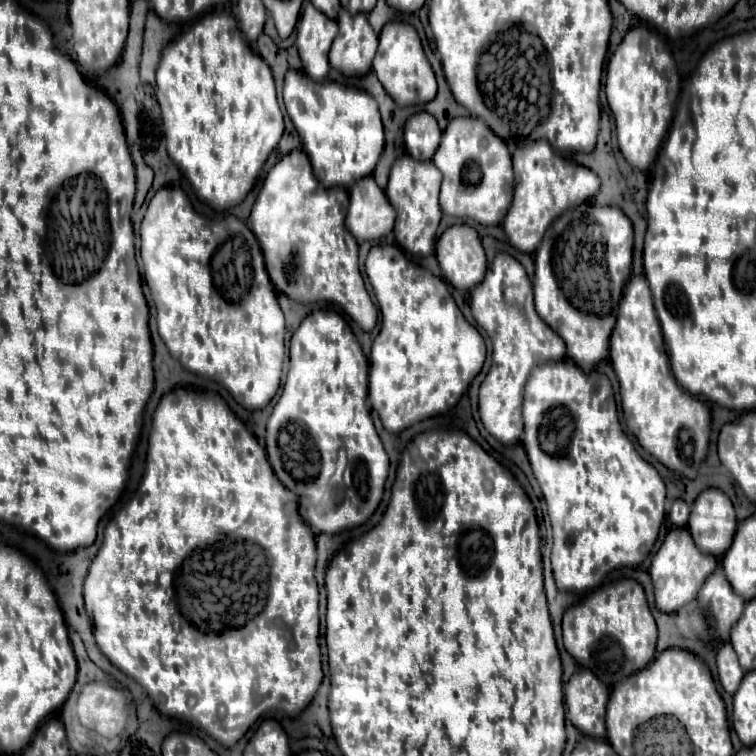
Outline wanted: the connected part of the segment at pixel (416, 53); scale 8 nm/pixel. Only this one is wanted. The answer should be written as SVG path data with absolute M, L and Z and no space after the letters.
M390 20L382 28L380 46L378 46L378 52L374 56L372 70L376 72L378 80L382 82L382 86L386 88L386 92L394 98L394 102L398 106L410 106L410 104L428 102L428 100L432 100L436 96L436 78L434 78L432 66L426 60L426 54L422 50L418 32L408 22Z

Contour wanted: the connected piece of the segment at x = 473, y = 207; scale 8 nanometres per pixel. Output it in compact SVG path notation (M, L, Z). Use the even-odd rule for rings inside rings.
M476 116L450 120L432 162L444 176L440 190L442 212L458 218L472 218L484 226L502 222L504 212L512 202L512 160L506 142L500 140L484 120Z

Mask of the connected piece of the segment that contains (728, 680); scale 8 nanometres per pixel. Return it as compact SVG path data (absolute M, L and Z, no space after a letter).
M724 642L718 648L718 676L720 676L724 690L730 694L736 692L736 688L740 686L740 680L744 676L744 670L740 668L738 656L736 656L730 642Z

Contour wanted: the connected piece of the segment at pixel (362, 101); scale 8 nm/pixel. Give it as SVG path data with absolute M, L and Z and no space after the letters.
M288 70L284 104L320 184L350 188L360 176L372 174L384 148L382 118L372 94L338 82L318 84L306 72Z

